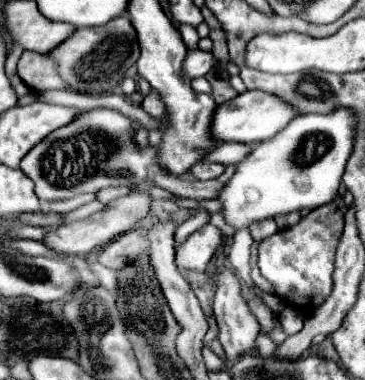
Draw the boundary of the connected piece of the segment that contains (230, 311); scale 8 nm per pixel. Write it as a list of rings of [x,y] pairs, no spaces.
[[[229,269],[221,271],[215,275],[215,283],[217,283],[217,293],[215,293],[215,303],[213,303],[213,311],[215,311],[215,319],[219,325],[219,341],[227,353],[227,361],[233,363],[237,361],[243,353],[251,353],[257,351],[257,321],[253,321],[253,313],[249,313],[249,307],[245,305],[245,299],[241,297],[241,285],[237,275],[233,275]]]

